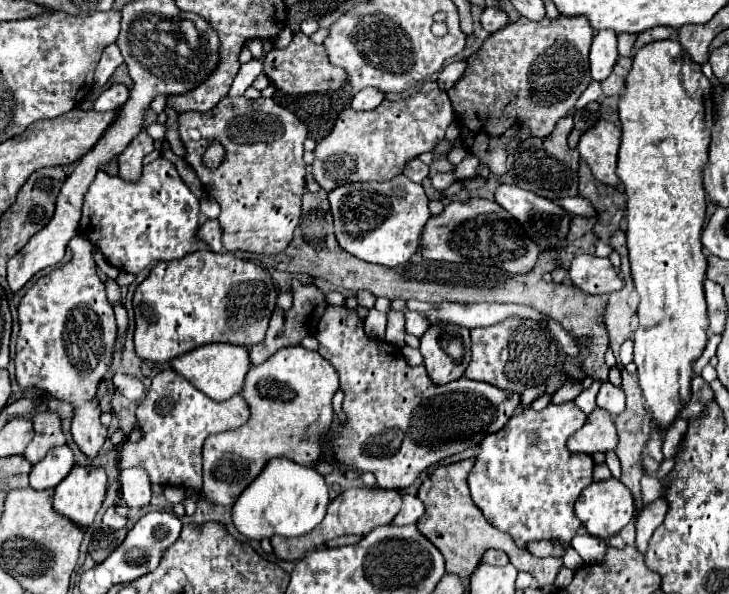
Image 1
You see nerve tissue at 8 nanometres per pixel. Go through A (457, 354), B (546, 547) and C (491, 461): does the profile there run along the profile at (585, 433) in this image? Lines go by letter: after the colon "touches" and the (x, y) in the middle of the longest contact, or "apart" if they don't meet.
A: apart
B: apart
C: touches (571, 435)

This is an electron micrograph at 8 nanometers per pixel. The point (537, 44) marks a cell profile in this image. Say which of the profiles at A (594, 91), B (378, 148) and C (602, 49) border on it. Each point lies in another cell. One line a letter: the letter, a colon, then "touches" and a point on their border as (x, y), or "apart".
A: touches (581, 94)
B: touches (451, 104)
C: touches (588, 57)

